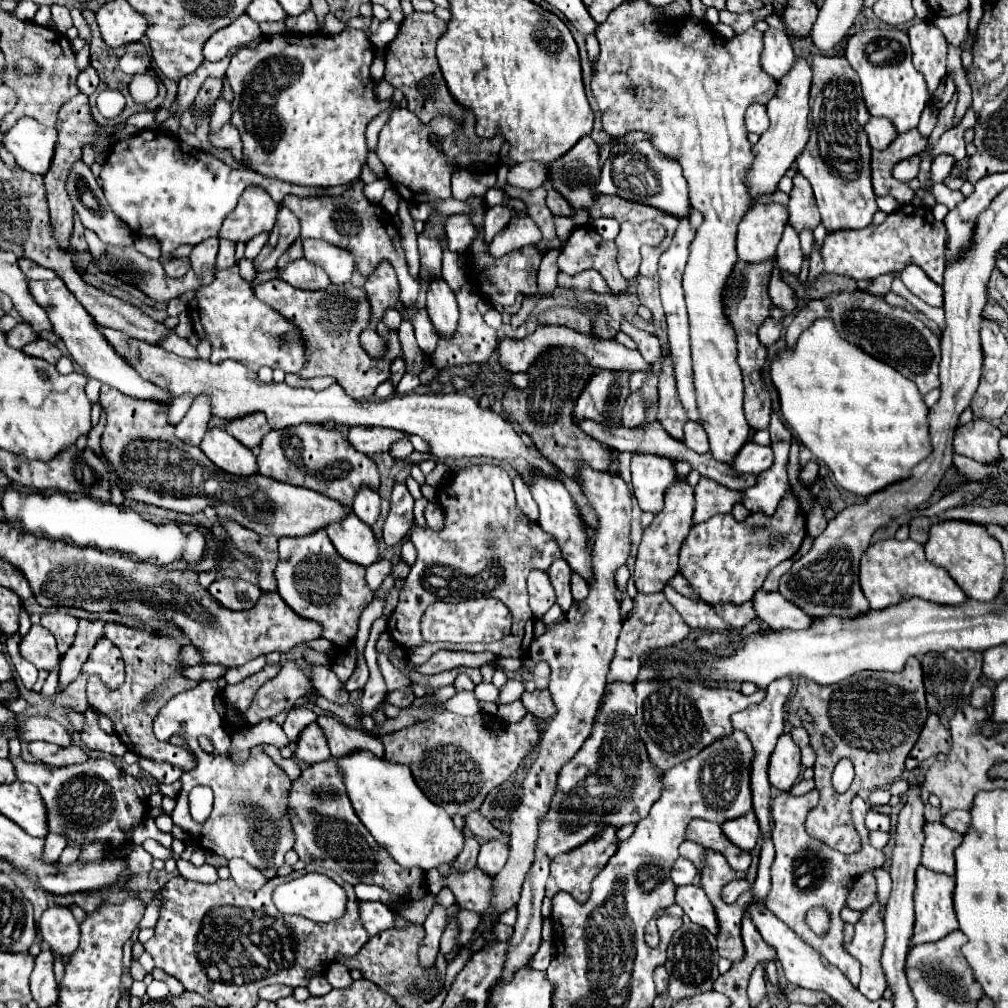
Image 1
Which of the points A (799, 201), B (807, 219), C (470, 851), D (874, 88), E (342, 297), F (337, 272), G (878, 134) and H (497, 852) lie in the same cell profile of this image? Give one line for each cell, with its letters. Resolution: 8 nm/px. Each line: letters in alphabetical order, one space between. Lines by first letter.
A B
C
D
E
F
G
H

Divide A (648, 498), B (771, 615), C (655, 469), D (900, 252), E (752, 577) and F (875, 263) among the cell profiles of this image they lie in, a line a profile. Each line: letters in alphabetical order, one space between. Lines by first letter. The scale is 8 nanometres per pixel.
A C
B
D F
E

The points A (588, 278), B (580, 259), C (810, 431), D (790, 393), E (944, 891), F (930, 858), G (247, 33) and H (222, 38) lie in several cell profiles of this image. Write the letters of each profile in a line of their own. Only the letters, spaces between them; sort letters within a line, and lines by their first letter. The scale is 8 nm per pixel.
A
B
C D
E
F
G H

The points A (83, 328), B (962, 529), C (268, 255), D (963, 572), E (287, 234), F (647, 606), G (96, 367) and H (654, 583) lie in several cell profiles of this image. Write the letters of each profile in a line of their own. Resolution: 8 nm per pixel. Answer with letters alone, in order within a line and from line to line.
A G
B D
C E
F
H

